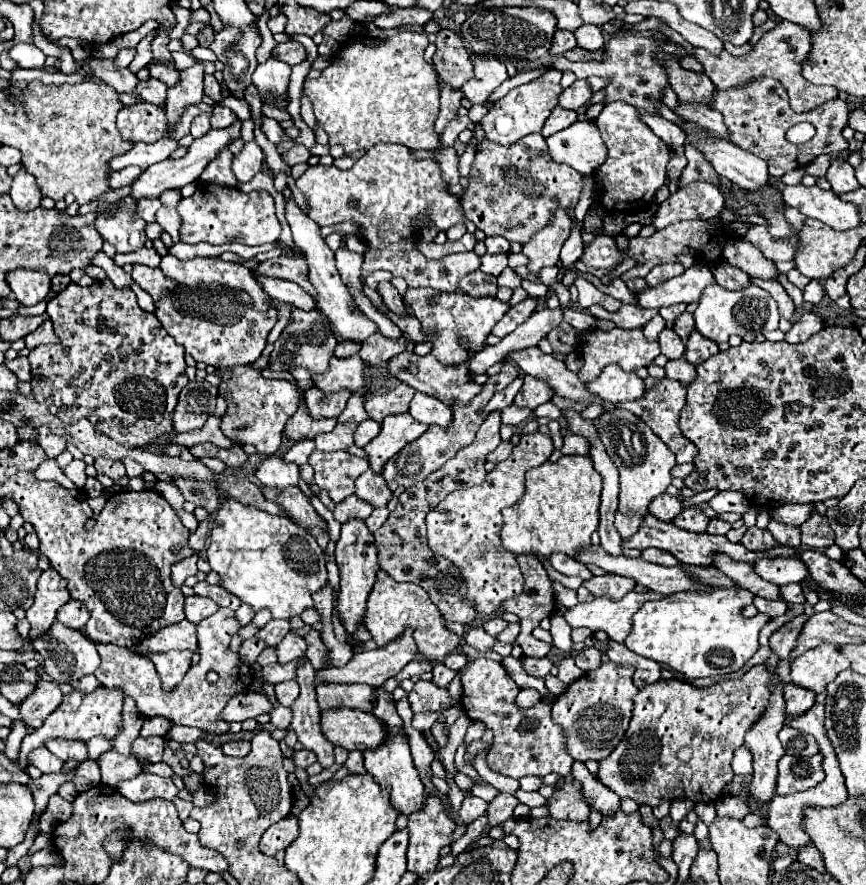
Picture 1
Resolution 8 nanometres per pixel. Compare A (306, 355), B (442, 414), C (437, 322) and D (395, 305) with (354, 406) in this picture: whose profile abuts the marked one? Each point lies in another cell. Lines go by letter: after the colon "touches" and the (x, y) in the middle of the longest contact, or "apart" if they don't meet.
A: apart
B: apart
C: apart
D: apart

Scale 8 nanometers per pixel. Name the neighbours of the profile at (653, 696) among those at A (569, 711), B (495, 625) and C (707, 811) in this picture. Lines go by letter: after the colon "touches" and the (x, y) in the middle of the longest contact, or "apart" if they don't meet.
A: touches (625, 730)
B: apart
C: touches (704, 802)

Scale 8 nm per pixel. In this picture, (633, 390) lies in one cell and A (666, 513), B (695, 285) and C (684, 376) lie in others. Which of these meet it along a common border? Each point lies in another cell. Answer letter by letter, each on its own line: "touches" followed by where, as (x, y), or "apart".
A: apart
B: apart
C: apart

